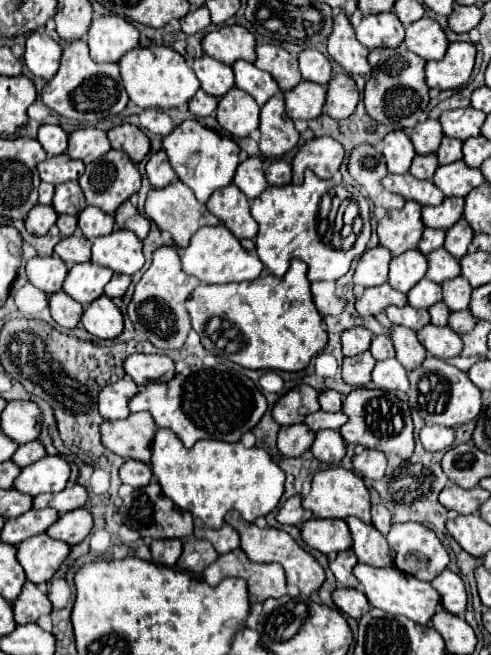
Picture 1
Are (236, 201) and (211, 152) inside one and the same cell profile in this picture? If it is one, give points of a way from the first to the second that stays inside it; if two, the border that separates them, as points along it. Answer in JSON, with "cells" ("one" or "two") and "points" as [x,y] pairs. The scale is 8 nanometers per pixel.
{"cells":"two","points":[[206,204],[209,200],[209,197],[215,191],[217,191],[217,189],[227,187],[227,185],[230,185],[233,182]]}

